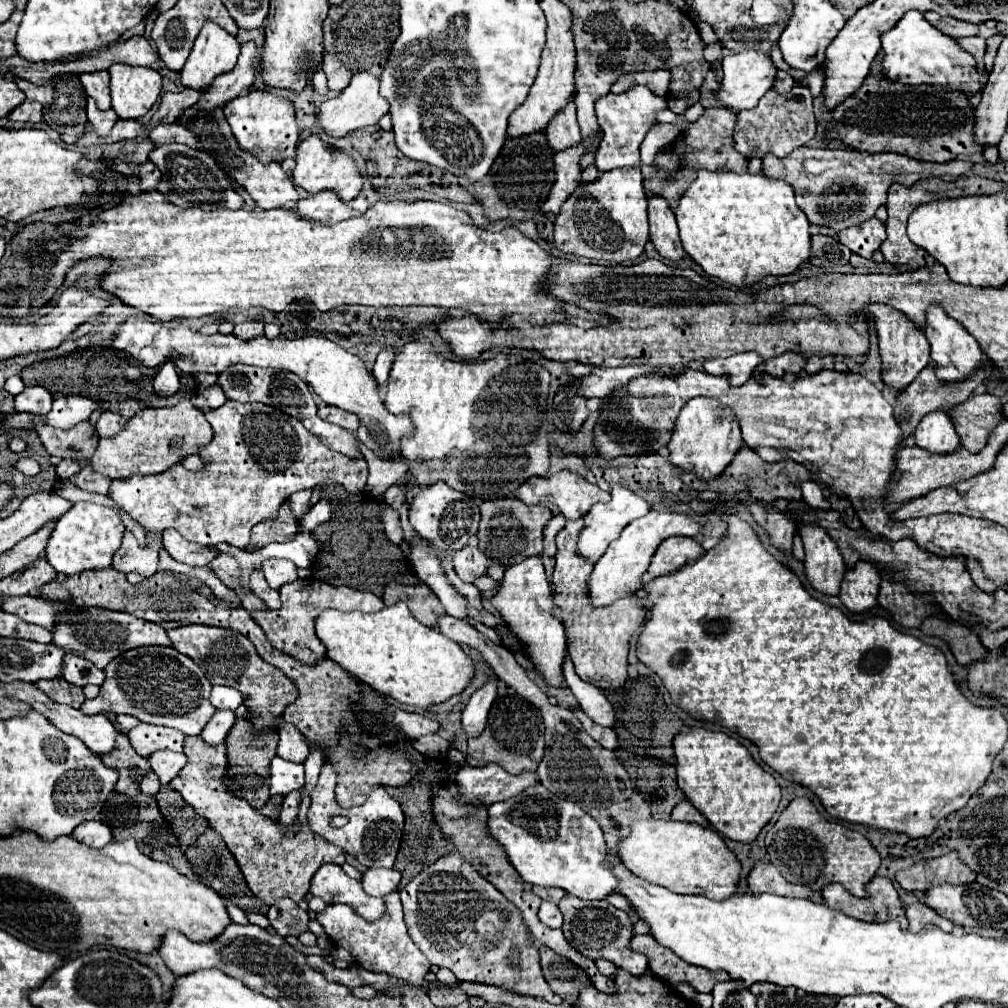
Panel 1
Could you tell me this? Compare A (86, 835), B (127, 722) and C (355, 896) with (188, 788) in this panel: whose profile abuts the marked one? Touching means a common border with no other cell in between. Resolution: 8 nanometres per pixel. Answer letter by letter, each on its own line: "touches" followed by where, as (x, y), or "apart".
A: apart
B: apart
C: touches (318, 869)

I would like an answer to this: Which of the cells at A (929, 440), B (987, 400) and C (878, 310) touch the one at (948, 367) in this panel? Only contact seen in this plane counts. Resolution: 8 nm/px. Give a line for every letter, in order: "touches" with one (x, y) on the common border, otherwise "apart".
A: apart
B: apart
C: touches (928, 343)

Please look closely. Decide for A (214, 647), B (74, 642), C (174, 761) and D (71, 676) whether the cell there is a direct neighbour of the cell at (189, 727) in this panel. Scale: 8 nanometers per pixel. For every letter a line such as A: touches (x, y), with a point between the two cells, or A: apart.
A: touches (194, 663)
B: touches (137, 647)
C: apart
D: touches (104, 678)

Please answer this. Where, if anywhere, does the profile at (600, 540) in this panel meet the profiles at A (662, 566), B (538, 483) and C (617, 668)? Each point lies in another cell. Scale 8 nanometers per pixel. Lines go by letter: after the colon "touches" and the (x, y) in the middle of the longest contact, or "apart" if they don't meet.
A: apart
B: touches (597, 503)
C: touches (576, 544)

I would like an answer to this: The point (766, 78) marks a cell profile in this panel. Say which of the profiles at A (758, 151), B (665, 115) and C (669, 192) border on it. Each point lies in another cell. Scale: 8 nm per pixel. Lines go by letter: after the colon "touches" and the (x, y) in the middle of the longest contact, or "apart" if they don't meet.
A: touches (755, 105)
B: apart
C: touches (728, 109)

